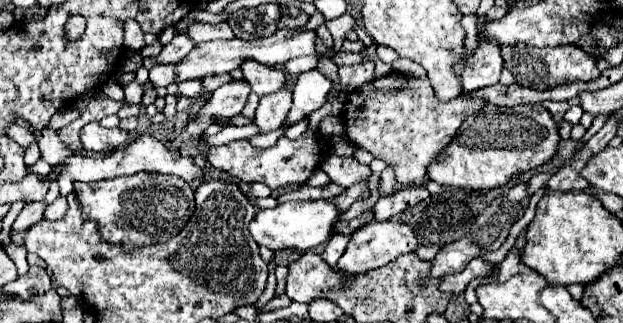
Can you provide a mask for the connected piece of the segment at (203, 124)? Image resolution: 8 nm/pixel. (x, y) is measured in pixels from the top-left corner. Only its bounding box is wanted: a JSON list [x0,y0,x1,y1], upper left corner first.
[187,80,251,138]

